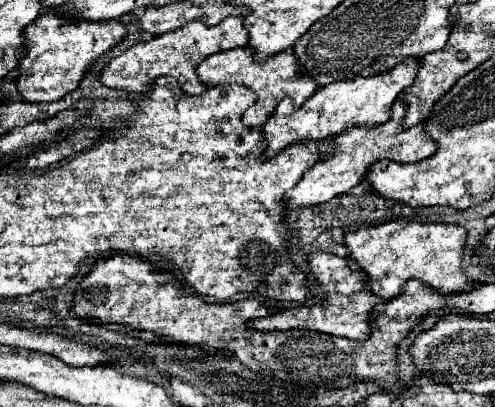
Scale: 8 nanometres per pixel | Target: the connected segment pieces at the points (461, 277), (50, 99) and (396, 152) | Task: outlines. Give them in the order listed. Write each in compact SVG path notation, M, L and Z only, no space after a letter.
M396 219L374 227L362 227L358 231L348 231L344 241L350 251L350 259L354 259L366 273L368 289L386 301L396 297L408 279L418 279L442 293L468 291L472 287L460 265L466 231L458 225L412 223Z
M42 13L24 29L24 55L20 57L16 89L26 103L54 103L74 91L84 73L104 51L112 49L126 37L120 21L88 23L70 21L58 13Z
M396 101L392 105L388 123L382 123L382 125L378 125L374 129L356 127L354 131L344 131L344 133L336 135L332 155L322 157L314 167L310 167L304 173L300 183L286 195L284 205L290 207L290 209L296 209L296 207L312 207L312 205L326 203L334 195L346 193L352 187L356 187L364 179L366 169L372 163L380 161L380 159L392 159L392 161L400 161L400 163L414 163L414 161L422 161L422 159L430 157L436 151L436 145L426 135L422 125L416 125L416 127L412 127L408 131L402 131L400 121L404 117L404 111L406 111L406 105L402 101Z

